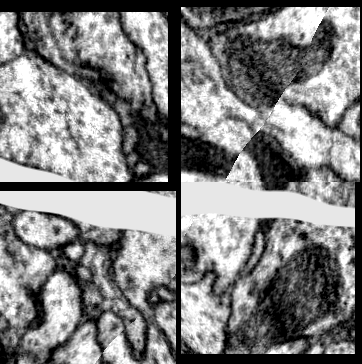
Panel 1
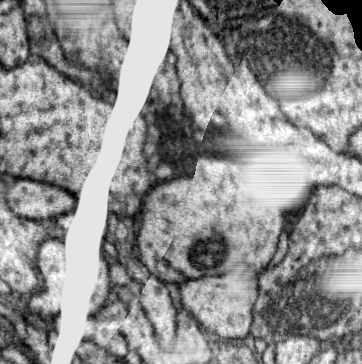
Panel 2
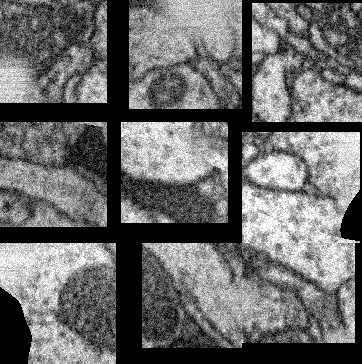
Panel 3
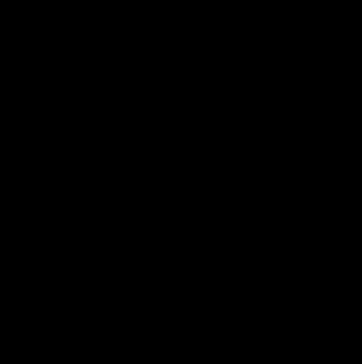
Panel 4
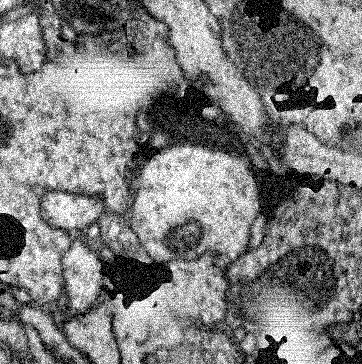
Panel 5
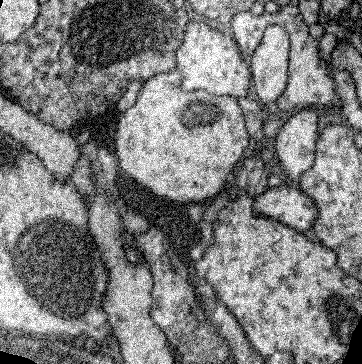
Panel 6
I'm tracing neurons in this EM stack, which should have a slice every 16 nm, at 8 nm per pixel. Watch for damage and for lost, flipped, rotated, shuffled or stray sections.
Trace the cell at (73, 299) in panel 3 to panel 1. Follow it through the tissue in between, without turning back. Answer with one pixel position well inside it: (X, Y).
(328, 38)

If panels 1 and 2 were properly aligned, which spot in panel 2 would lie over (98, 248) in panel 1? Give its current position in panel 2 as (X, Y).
(121, 222)

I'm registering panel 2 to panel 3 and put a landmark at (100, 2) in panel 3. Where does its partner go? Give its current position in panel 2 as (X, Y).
(244, 334)

